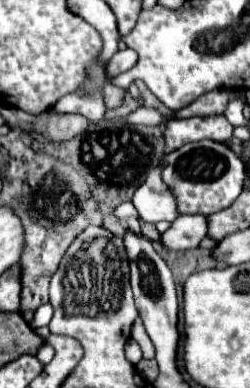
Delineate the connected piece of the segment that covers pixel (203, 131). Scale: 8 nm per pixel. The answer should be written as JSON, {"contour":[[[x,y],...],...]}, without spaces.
{"contour":[[[194,116],[186,120],[170,120],[164,132],[166,152],[204,138],[226,142],[228,138],[232,138],[232,130],[234,126],[224,116]]]}

